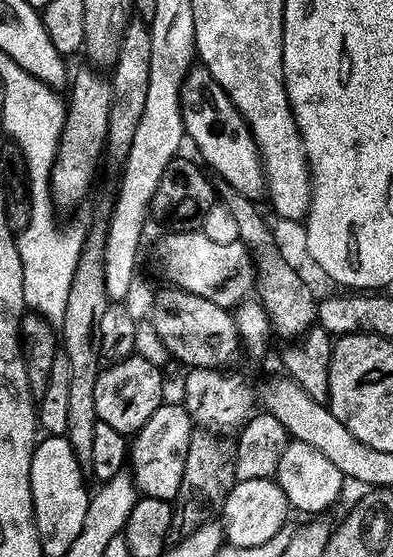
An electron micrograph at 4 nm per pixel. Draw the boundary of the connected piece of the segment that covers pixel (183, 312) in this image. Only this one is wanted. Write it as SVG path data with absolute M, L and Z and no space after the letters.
M136 278L130 283L129 292L124 300L126 306L125 315L131 322L138 325L142 322L150 325L151 329L156 331L160 338L160 343L177 359L180 363L185 363L185 368L211 367L213 369L228 369L236 359L236 354L242 351L242 344L239 333L236 331L235 316L225 307L220 307L216 302L208 298L198 297L189 291L177 287L162 289L157 294L154 291L144 289L143 278Z

